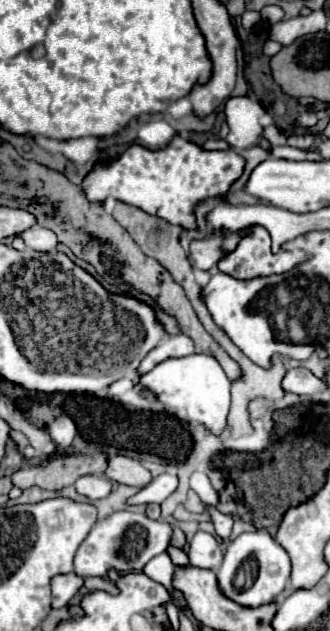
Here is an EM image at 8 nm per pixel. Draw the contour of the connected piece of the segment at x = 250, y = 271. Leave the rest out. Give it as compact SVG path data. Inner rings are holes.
M248 226L240 232L236 232L240 236L240 242L238 246L224 254L220 260L218 260L218 270L232 276L232 278L238 278L238 280L252 280L252 278L260 278L260 276L272 276L272 274L282 274L282 272L288 272L292 270L294 266L302 264L308 260L308 252L304 250L290 250L290 252L278 252L274 254L272 252L272 240L270 240L270 234L264 226Z

